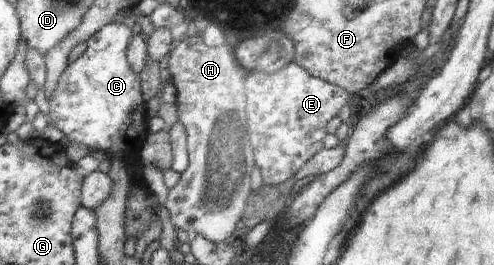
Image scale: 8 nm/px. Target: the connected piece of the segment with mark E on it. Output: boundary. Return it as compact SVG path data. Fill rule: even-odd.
M293 62L272 73L250 71L249 76L245 78L245 94L247 94L245 112L248 112L249 142L253 144L253 162L259 170L262 184L269 184L269 186L277 186L281 182L291 180L307 160L323 148L325 124L347 105L349 95L346 90L337 85L312 77Z

